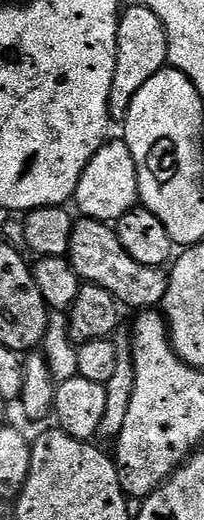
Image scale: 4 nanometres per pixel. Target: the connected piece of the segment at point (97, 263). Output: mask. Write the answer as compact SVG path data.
M80 217L72 228L65 257L77 272L80 283L97 284L106 290L114 290L124 303L130 304L140 315L158 315L169 300L169 296L173 294L176 271L172 267L170 270L170 265L167 264L162 266L137 264L133 256L125 256L108 223Z

